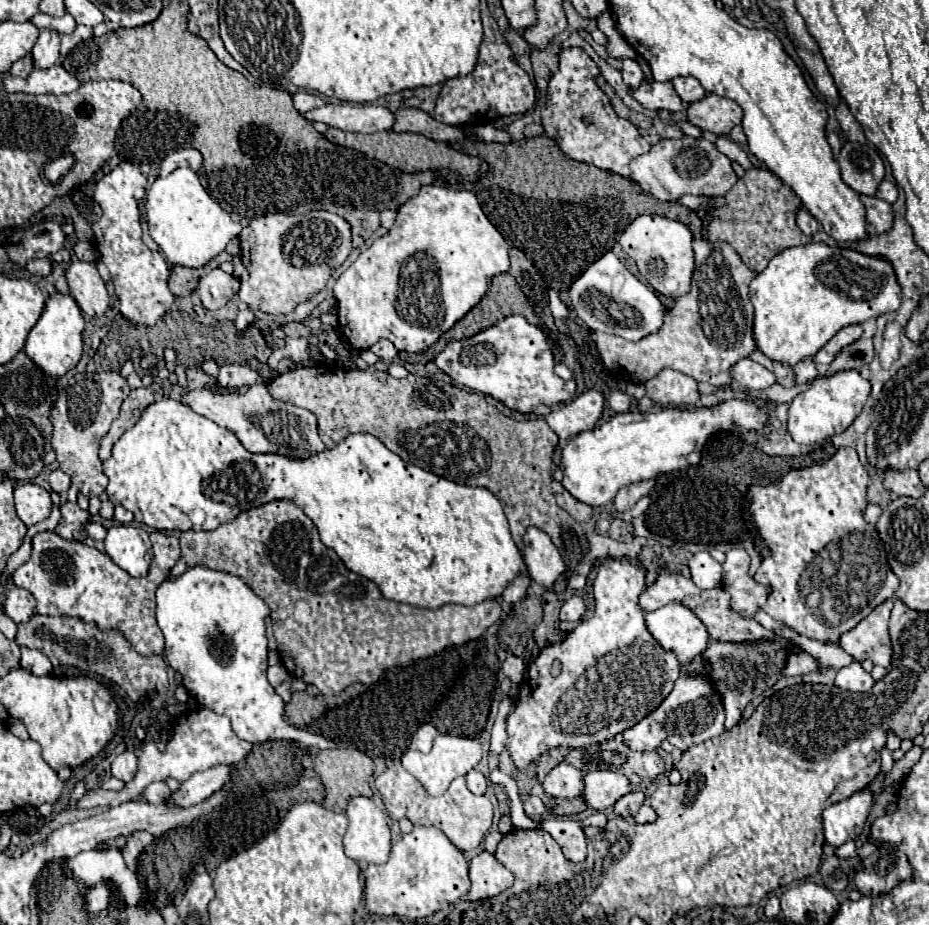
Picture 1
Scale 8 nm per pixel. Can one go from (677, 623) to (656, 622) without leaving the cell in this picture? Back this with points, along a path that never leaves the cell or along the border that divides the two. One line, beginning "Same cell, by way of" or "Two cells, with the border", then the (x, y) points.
Same cell, by way of (666, 625)

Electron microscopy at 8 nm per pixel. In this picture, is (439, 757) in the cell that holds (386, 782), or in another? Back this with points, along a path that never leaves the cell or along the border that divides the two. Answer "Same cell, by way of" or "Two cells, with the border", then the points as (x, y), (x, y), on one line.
Two cells, with the border (399, 760), (402, 766), (414, 778), (417, 778), (425, 786), (425, 789), (434, 796), (442, 795), (457, 777), (465, 776)

